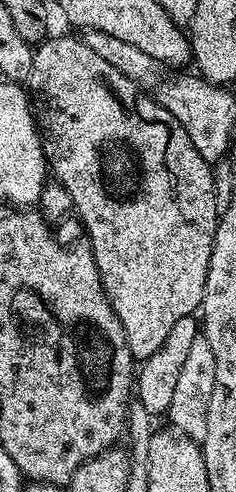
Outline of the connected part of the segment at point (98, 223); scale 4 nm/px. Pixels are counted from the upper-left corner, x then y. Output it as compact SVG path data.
M48 36L34 47L31 56L31 71L25 80L26 89L31 100L31 113L35 116L35 129L39 132L39 141L43 143L44 155L49 156L49 170L72 196L74 213L79 213L83 226L87 229L86 241L91 247L91 255L97 264L97 272L101 276L103 290L107 293L109 304L121 320L121 328L125 328L125 340L129 344L132 359L142 360L153 356L161 344L165 344L165 336L173 329L173 324L182 318L190 318L203 305L205 280L209 276L209 260L213 256L213 240L217 236L220 214L217 212L212 163L204 160L201 152L193 148L193 140L189 140L189 132L177 124L177 120L161 104L156 102L150 93L142 94L140 83L127 79L112 64L97 56L82 37L54 38Z

